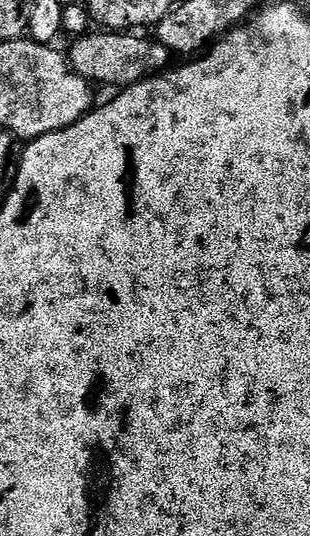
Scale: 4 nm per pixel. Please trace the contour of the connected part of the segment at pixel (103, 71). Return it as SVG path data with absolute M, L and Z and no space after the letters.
M92 30L85 36L74 37L69 51L71 68L95 86L112 84L115 90L132 88L137 82L146 80L149 74L162 73L173 60L168 48L161 46L154 38L146 40L143 36L146 35L130 31Z

